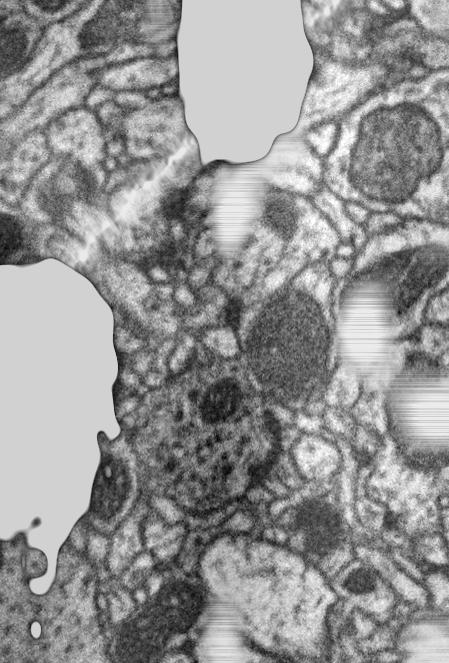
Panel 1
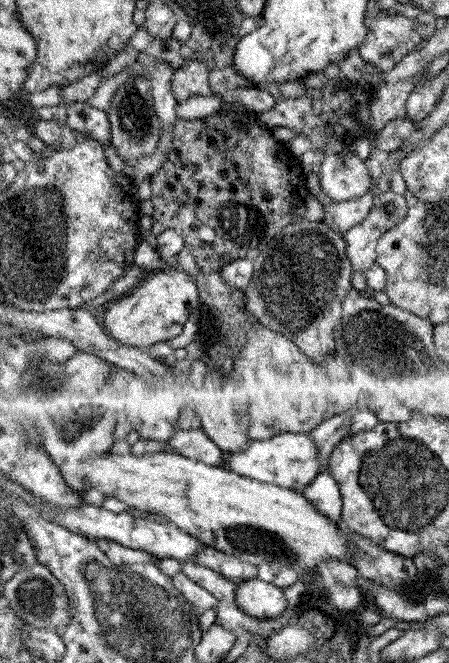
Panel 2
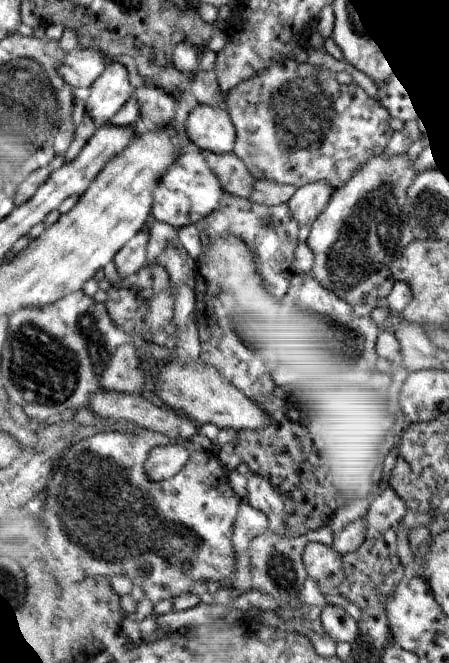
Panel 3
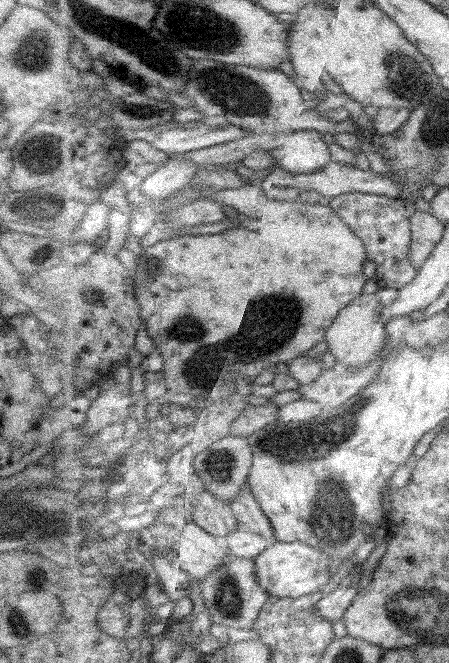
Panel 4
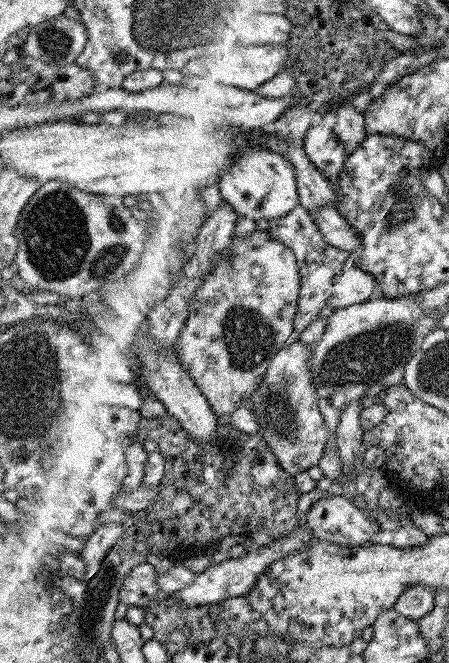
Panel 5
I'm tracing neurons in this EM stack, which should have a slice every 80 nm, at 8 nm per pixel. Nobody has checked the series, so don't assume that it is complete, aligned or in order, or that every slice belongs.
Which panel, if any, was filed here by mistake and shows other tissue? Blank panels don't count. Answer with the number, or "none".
4

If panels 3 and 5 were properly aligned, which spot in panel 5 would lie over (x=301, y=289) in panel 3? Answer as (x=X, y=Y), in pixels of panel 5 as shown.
(x=298, y=353)

